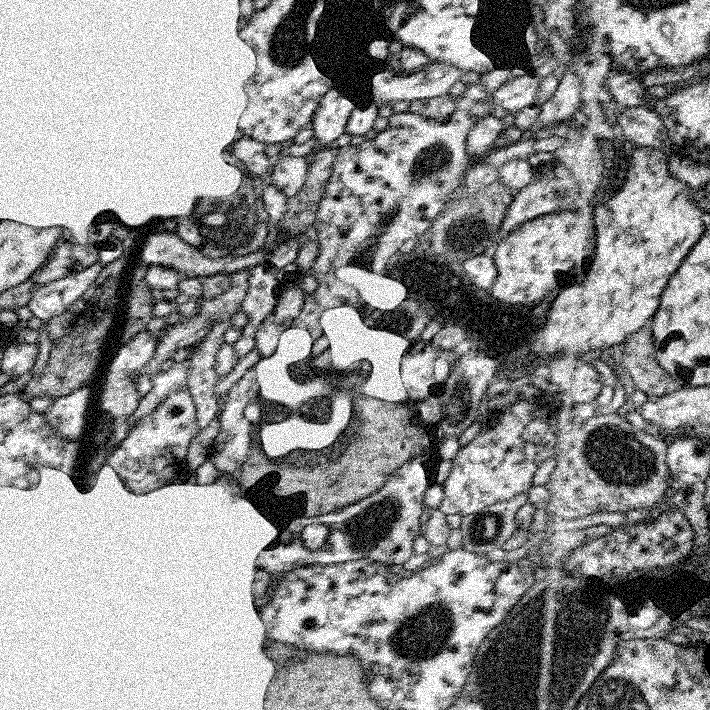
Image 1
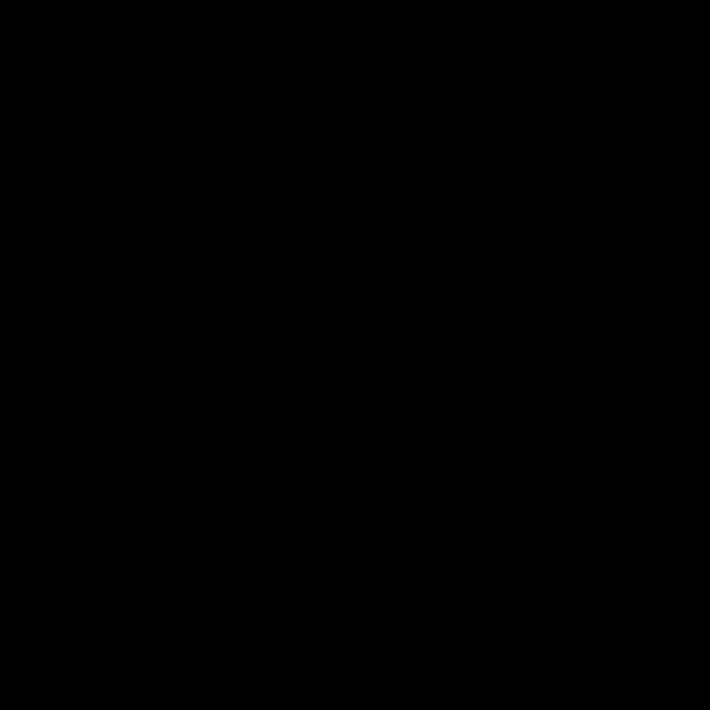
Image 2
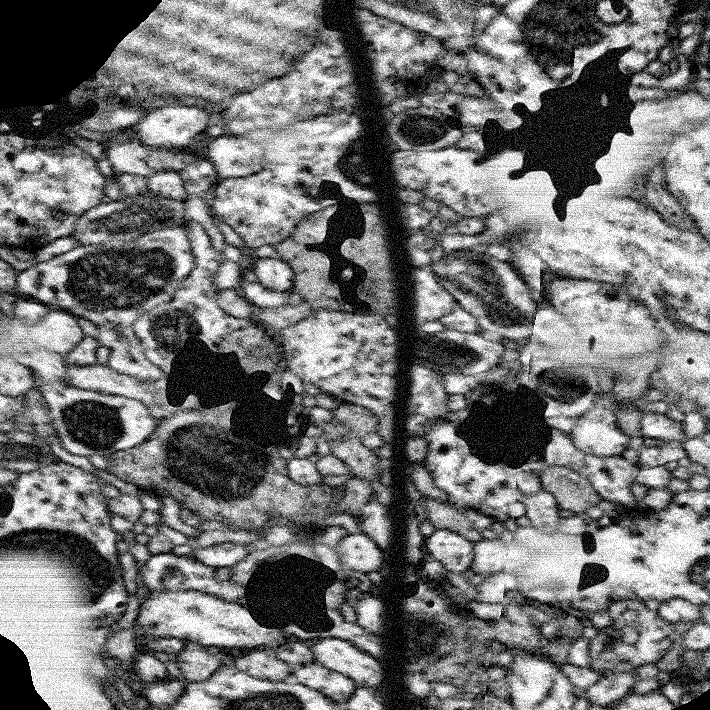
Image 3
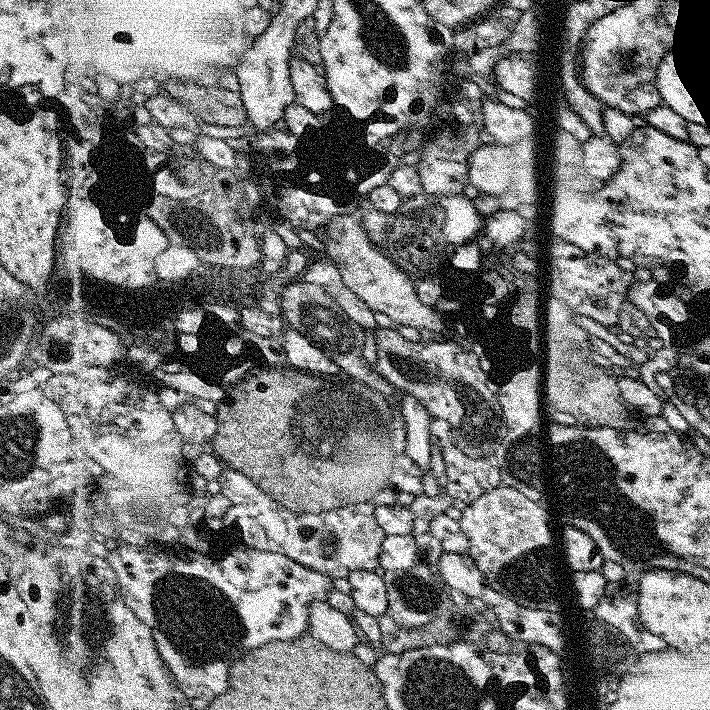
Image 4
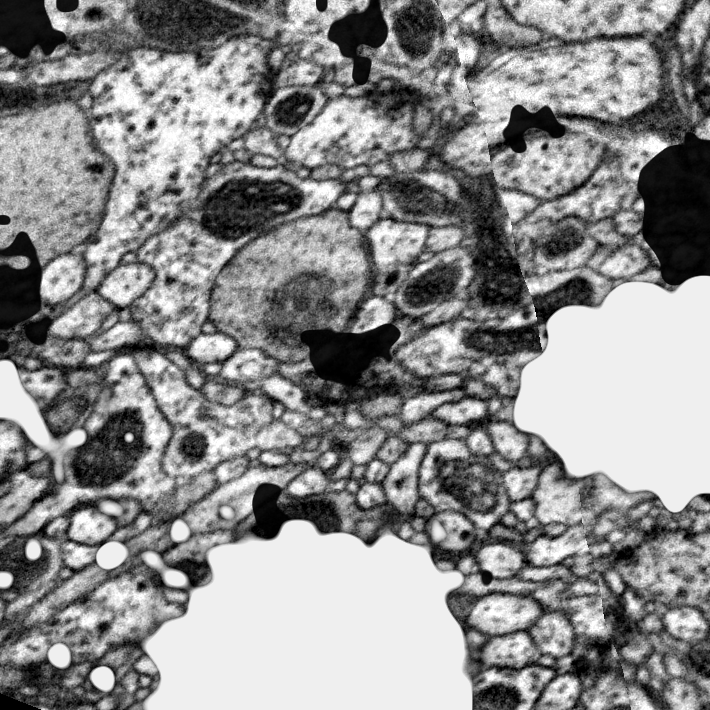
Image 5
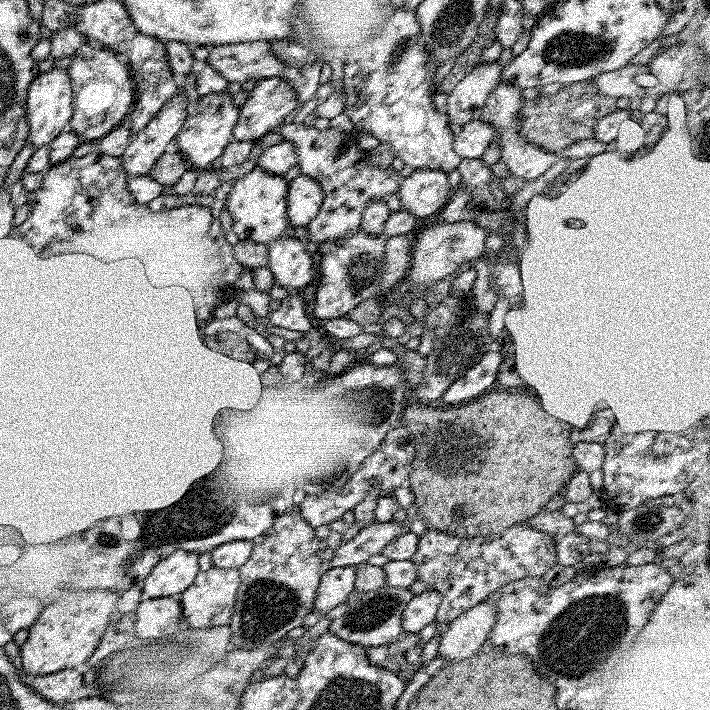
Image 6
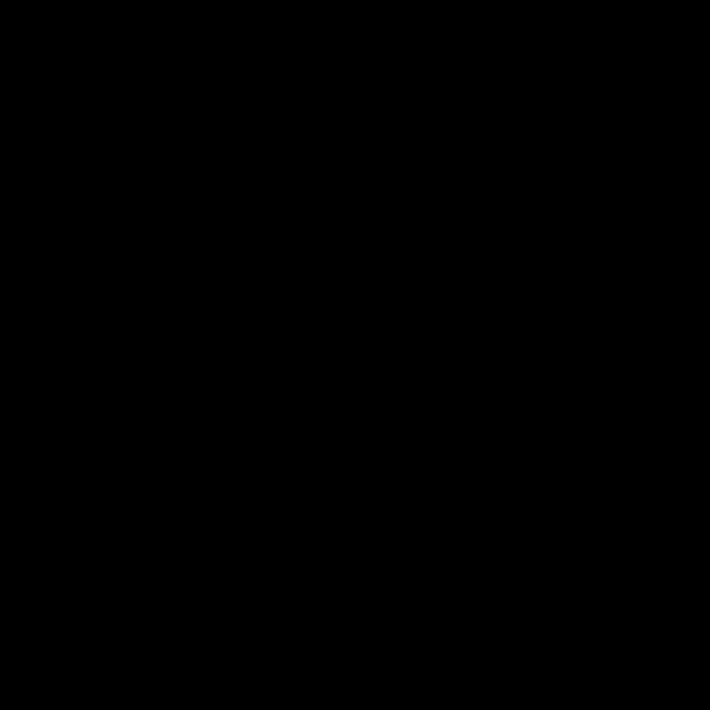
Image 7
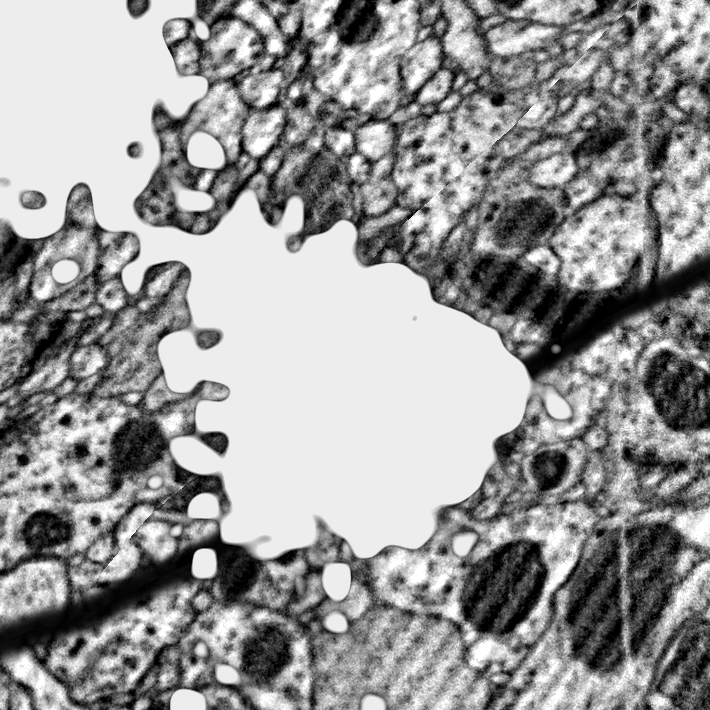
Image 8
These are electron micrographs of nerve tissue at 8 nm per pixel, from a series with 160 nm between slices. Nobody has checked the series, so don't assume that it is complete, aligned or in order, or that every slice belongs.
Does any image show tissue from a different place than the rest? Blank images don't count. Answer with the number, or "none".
none

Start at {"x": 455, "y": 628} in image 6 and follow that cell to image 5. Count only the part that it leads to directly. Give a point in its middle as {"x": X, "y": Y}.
{"x": 61, "y": 278}

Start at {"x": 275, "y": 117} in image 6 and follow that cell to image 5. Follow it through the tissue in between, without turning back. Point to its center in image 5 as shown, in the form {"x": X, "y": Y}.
{"x": 553, "y": 636}

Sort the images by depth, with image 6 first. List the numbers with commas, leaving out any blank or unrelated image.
6, 4, 8, 1, 5, 3

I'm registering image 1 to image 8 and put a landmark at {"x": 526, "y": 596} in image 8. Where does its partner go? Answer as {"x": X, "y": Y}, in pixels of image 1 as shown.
{"x": 446, "y": 640}

